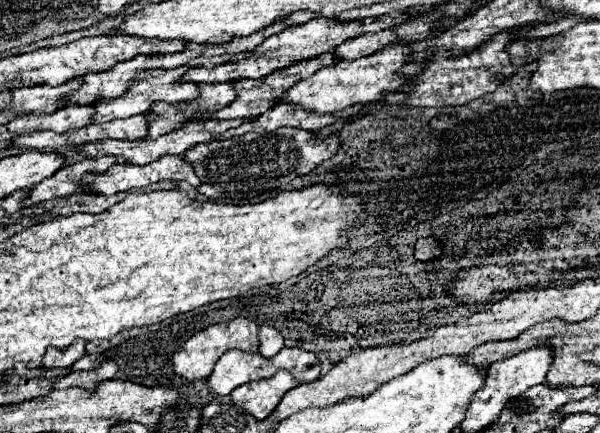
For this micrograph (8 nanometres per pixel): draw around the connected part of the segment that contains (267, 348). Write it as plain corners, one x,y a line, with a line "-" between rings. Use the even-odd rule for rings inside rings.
270,325
260,327
260,349
262,357
274,357
284,347
284,337

